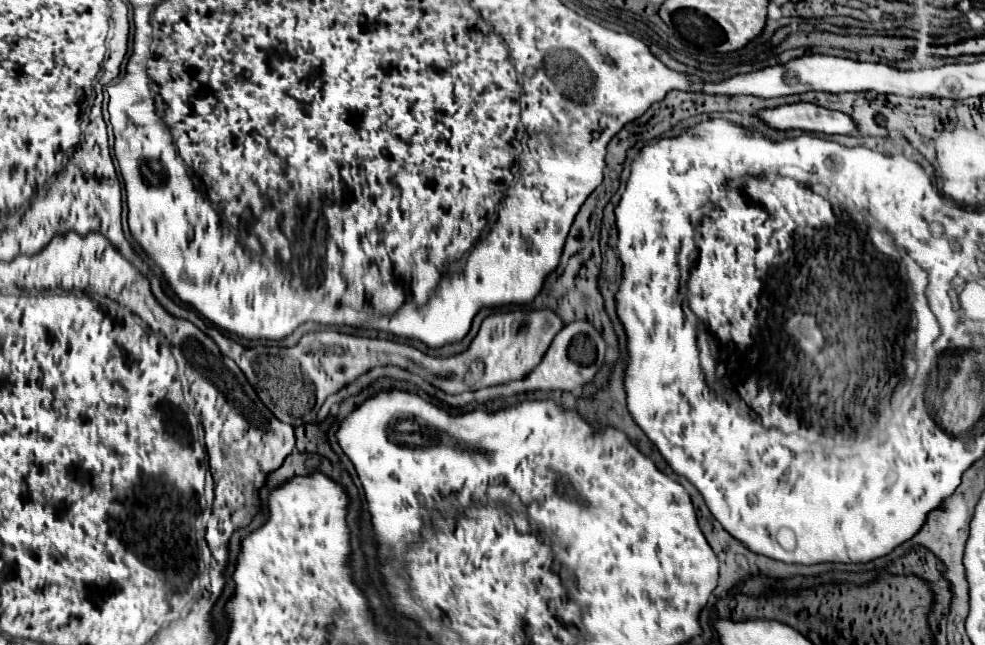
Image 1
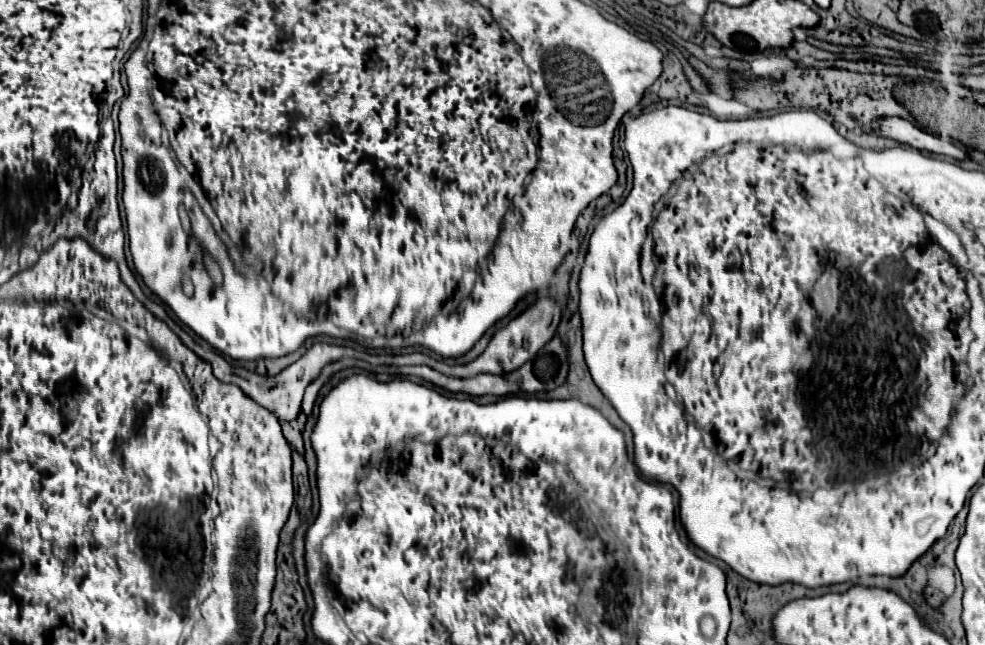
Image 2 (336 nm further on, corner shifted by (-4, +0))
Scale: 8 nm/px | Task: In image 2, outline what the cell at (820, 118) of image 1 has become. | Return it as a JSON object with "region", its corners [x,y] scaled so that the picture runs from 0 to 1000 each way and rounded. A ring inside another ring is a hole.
{"region":[[[896,183],[892,189],[892,195],[888,198],[890,208],[894,211],[903,211],[907,217],[913,217],[917,223],[923,223],[931,233],[943,233],[943,236],[949,236],[949,239],[959,239],[959,242],[965,242],[970,248],[982,248],[984,239],[976,229],[972,229],[970,223],[949,211],[949,208],[943,208],[935,198],[931,198],[927,189],[923,186],[917,186],[917,183]]]}

